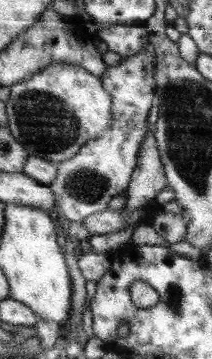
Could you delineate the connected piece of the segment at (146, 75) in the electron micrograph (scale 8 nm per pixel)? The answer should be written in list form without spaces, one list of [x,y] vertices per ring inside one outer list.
[[[143,47],[140,52],[122,58],[119,64],[107,67],[101,76],[101,81],[102,88],[111,95],[111,125],[109,125],[109,129],[105,129],[95,139],[83,144],[70,160],[56,164],[56,178],[53,178],[48,186],[55,196],[55,206],[71,223],[81,223],[90,214],[105,210],[107,203],[111,202],[115,195],[122,194],[130,184],[134,169],[138,164],[139,146],[143,143],[145,132],[147,132],[147,114],[151,109],[151,100],[154,100],[155,80],[153,80],[153,54],[151,54],[151,50]]]

